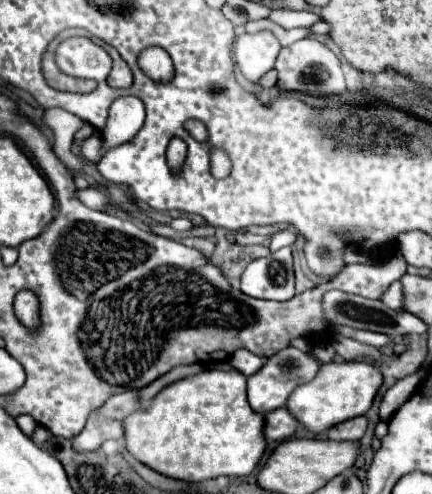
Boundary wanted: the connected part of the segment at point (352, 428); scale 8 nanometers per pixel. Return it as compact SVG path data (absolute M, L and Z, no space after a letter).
M357 416L333 426L327 432L327 436L329 440L337 440L337 442L359 442L365 436L365 430L367 430L367 418Z

